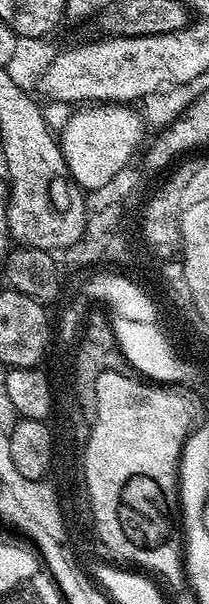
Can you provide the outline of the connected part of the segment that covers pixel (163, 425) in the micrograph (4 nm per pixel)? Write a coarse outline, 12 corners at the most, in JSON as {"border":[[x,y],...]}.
{"border":[[99,375],[83,468],[122,562],[184,586],[189,405]]}

